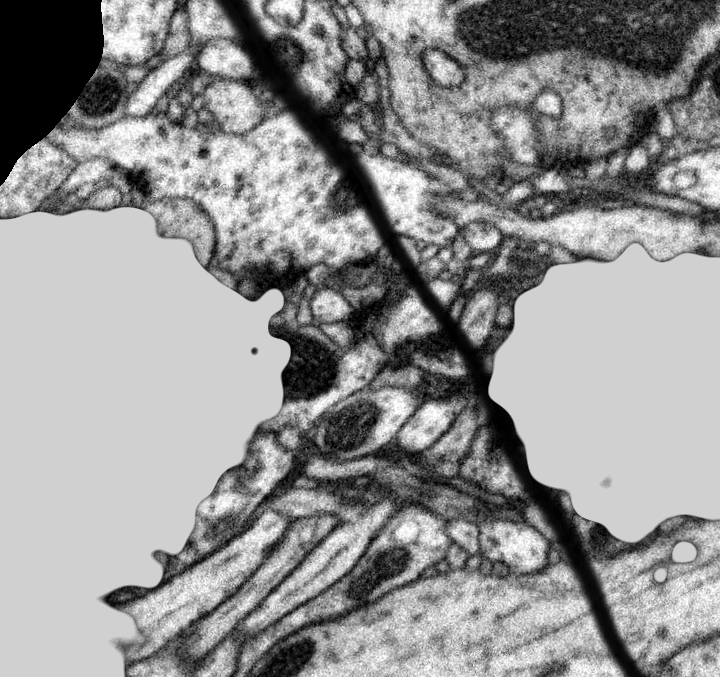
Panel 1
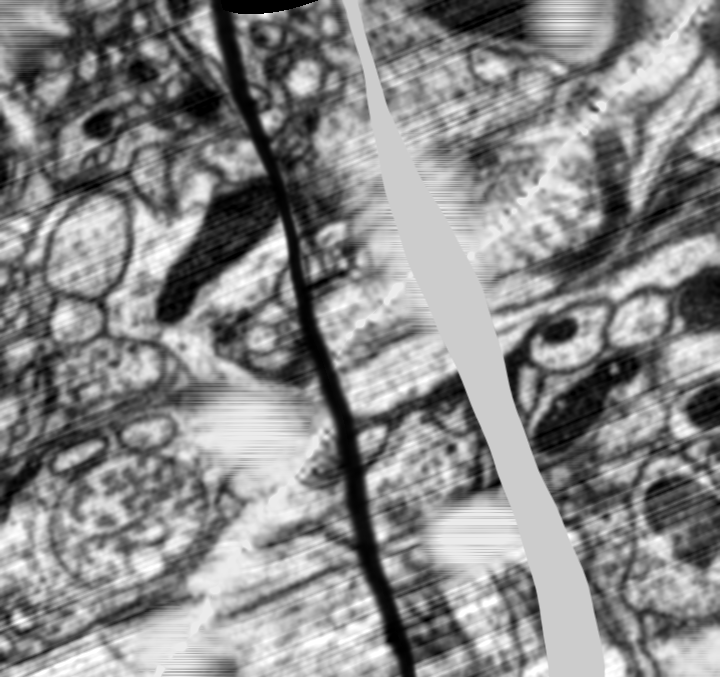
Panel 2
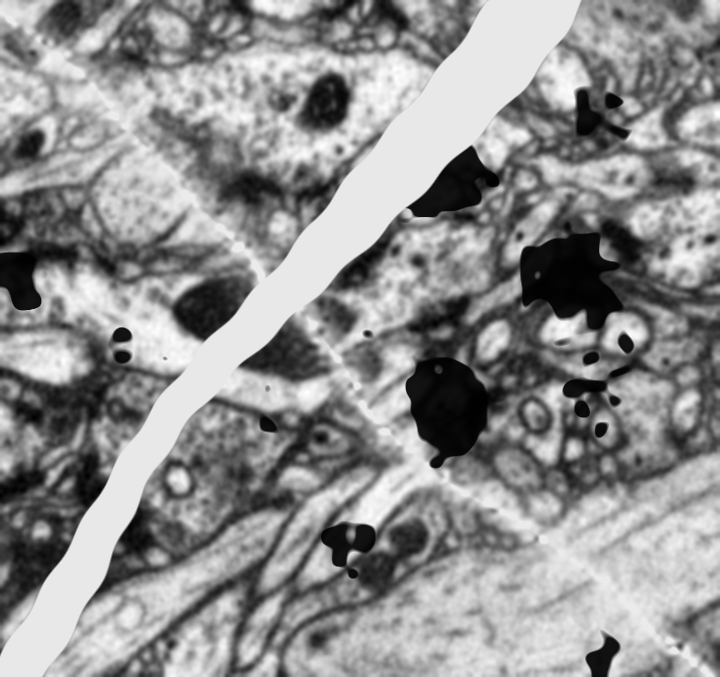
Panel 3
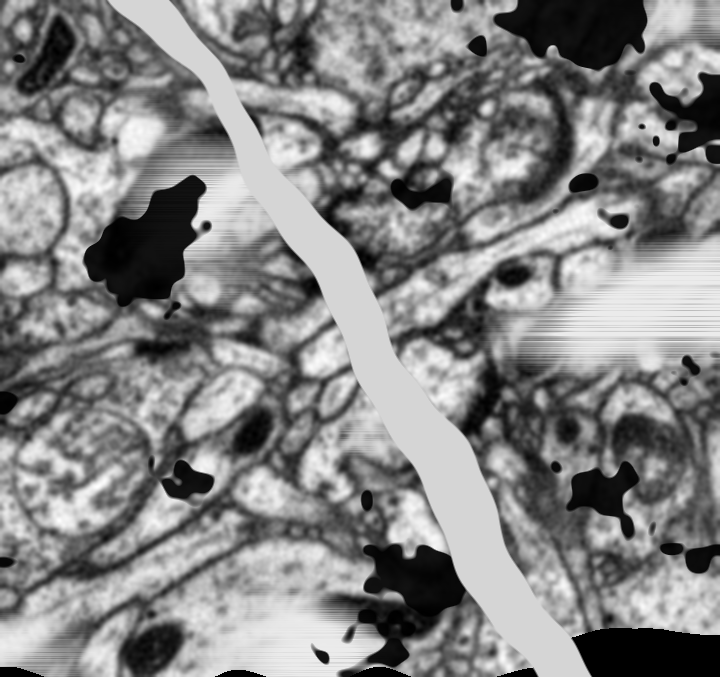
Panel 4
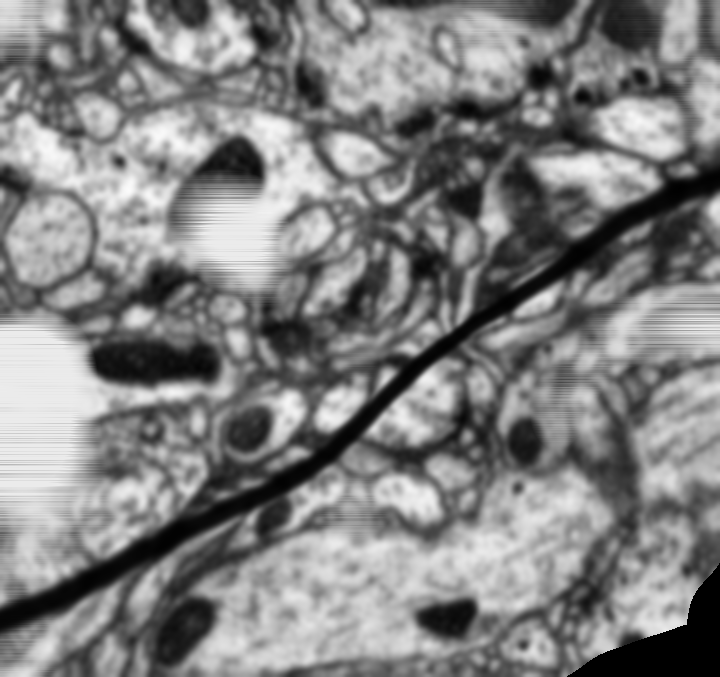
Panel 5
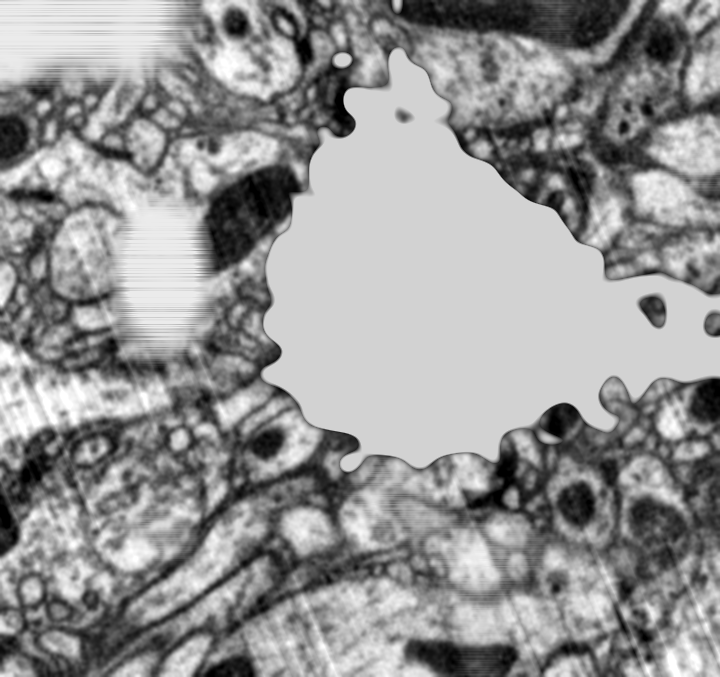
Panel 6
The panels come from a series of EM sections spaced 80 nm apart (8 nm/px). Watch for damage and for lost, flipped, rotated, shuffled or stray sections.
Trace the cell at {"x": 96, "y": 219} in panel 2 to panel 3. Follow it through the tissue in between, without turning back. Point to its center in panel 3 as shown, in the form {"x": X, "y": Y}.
{"x": 141, "y": 195}

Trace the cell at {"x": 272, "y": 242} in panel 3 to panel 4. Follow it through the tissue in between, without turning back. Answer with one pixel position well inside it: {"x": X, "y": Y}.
{"x": 206, "y": 291}

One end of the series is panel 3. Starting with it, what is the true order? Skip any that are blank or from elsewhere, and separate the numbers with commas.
3, 1, 5, 6, 4, 2

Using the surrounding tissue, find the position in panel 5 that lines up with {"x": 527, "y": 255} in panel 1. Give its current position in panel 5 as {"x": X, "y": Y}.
{"x": 441, "y": 202}

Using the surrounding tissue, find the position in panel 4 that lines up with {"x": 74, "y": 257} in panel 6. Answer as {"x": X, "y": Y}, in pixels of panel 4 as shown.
{"x": 9, "y": 220}

